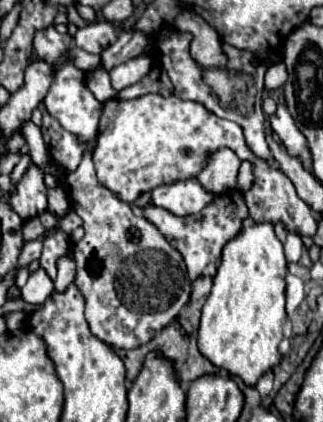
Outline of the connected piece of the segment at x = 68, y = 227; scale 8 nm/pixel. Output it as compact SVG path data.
M69 213L69 215L65 215L65 217L59 221L59 225L61 225L63 231L71 233L73 229L81 227L81 217L77 217L77 213Z

